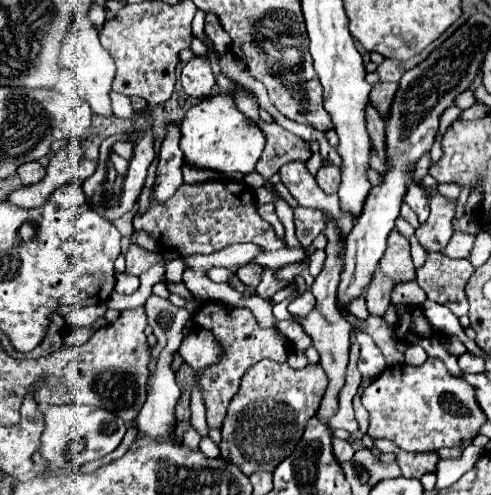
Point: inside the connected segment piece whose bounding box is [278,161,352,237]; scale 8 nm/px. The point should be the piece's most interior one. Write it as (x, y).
(295, 176)

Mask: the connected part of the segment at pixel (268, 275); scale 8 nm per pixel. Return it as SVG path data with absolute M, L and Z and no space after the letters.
M266 267L266 269L262 271L262 283L258 285L258 295L260 295L262 299L270 299L276 291L280 291L280 289L284 289L284 287L288 287L288 285L290 285L290 282L276 277L276 269Z

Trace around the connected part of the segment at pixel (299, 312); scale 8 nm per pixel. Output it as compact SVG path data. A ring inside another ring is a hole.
M306 291L306 293L302 293L300 297L296 297L296 299L292 299L290 303L288 303L288 311L290 311L290 315L294 315L294 317L304 317L304 315L308 315L310 311L312 311L312 305L316 303L316 299L312 297L312 293L310 291Z

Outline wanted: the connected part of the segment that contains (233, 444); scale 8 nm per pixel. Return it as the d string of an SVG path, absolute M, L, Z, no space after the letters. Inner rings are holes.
M260 361L246 375L240 391L228 405L220 427L220 453L238 465L244 475L256 471L274 471L296 447L304 425L316 415L328 387L328 377L320 363L308 363L304 369L292 369L288 363Z

